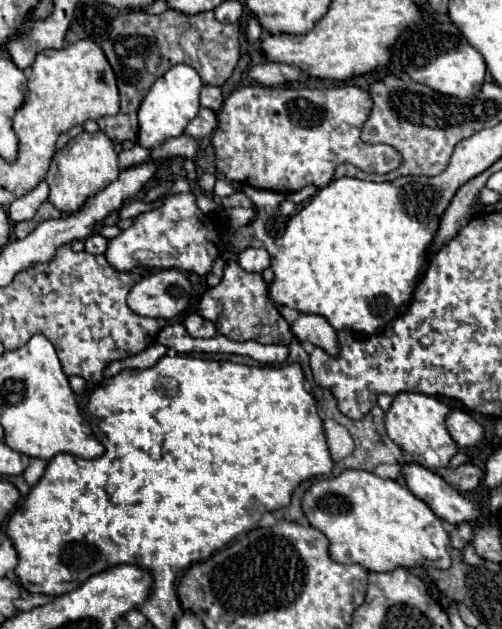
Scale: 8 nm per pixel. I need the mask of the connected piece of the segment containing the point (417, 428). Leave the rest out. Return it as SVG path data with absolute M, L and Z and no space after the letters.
M403 392L395 396L393 406L385 414L385 428L387 436L411 458L413 462L425 466L425 452L431 448L441 458L441 466L447 466L449 460L457 454L457 444L449 436L445 428L445 418L449 414L449 406L443 404L439 398L415 394L415 392Z

